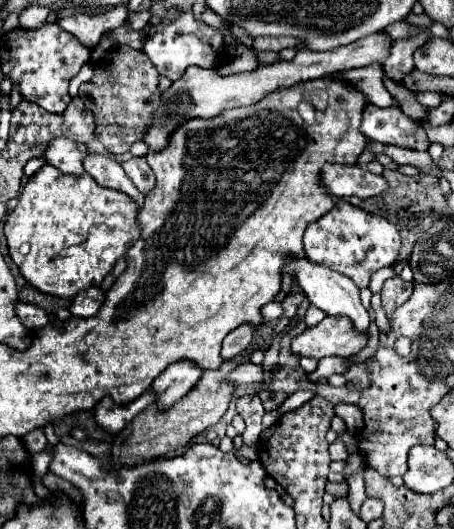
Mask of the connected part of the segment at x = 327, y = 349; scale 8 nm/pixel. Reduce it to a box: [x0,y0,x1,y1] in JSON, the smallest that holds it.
[291,317,367,357]

